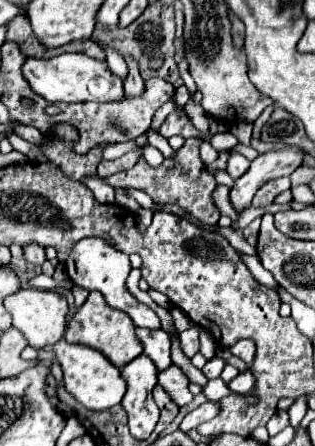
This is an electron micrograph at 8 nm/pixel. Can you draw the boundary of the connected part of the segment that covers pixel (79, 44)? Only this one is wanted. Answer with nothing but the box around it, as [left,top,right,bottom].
[55,41,105,61]

